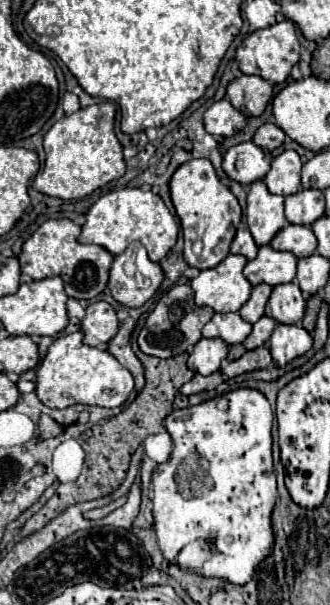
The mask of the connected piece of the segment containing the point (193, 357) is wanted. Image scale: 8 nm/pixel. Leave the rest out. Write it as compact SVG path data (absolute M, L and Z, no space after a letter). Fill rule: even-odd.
M202 337L188 357L188 367L200 375L210 375L220 369L222 359L228 355L228 345L222 339Z

